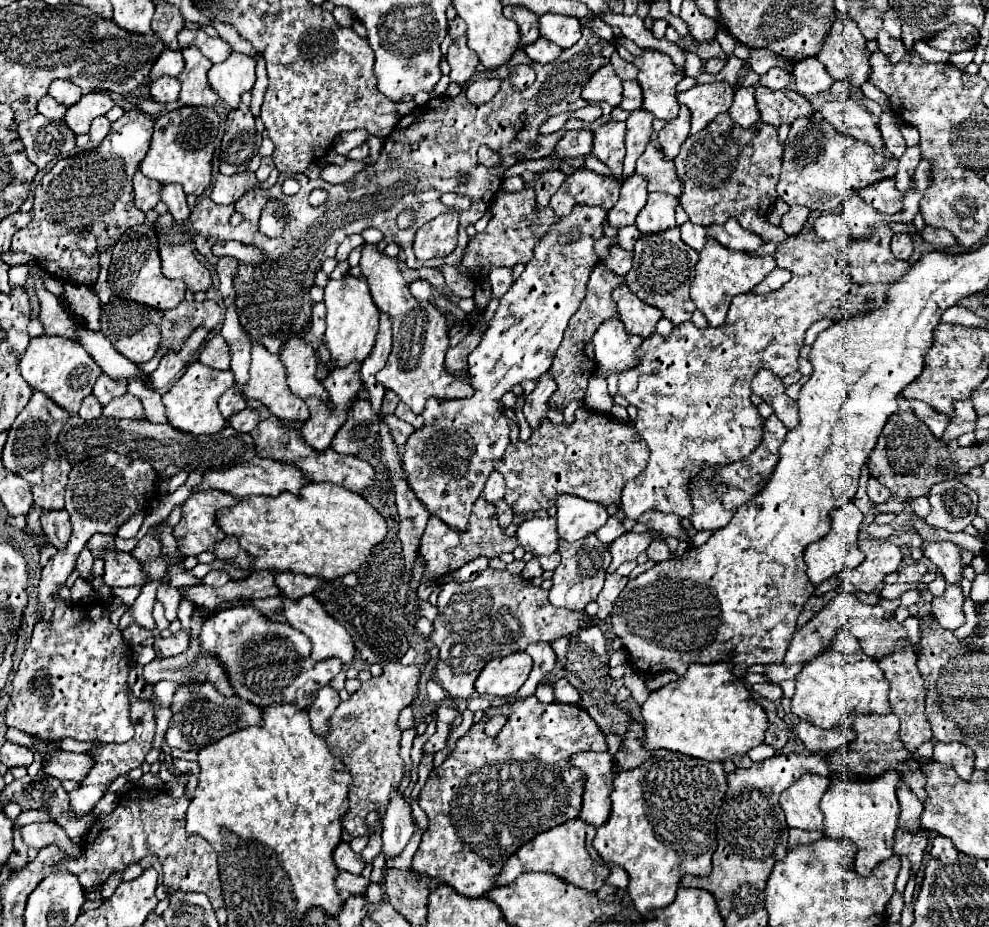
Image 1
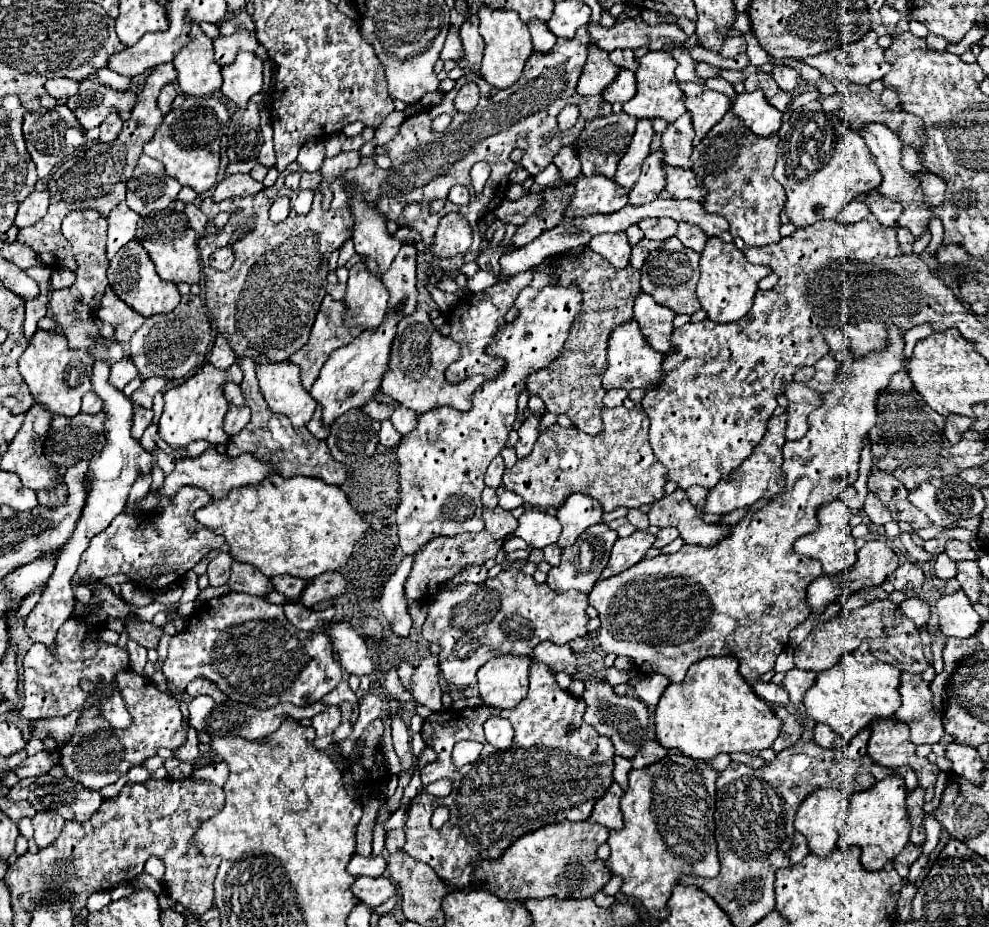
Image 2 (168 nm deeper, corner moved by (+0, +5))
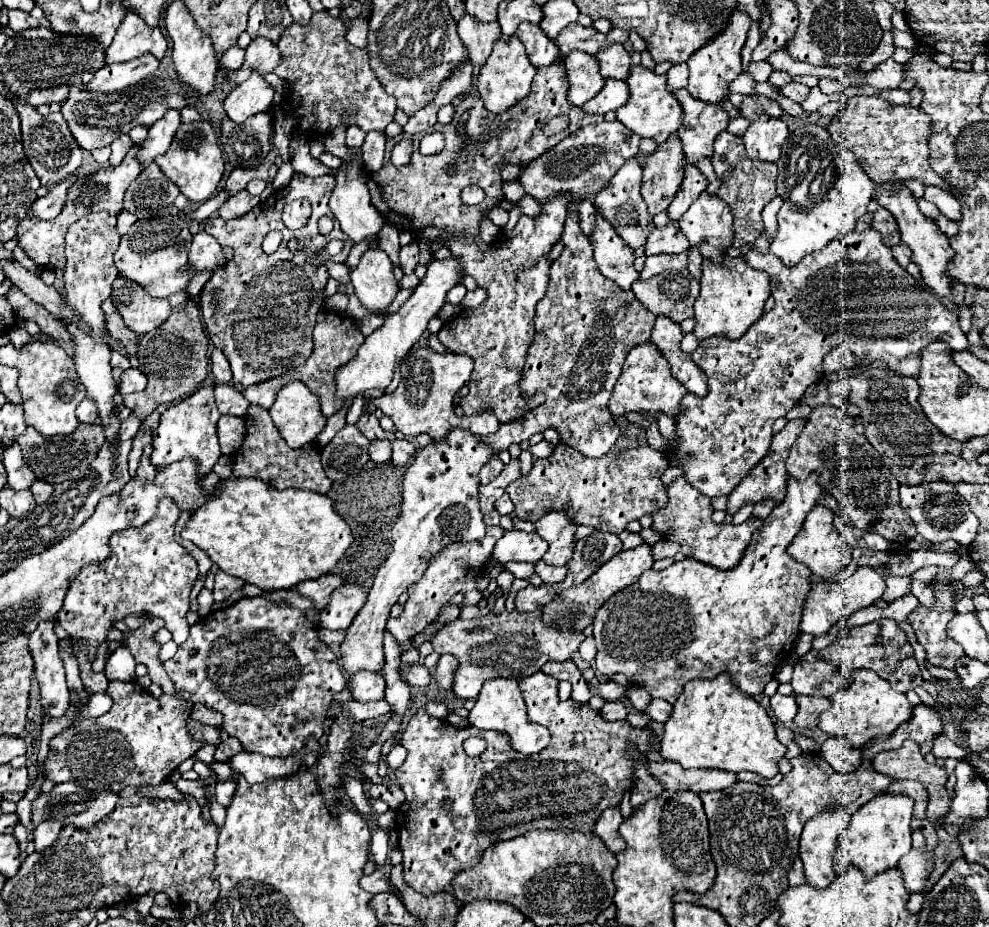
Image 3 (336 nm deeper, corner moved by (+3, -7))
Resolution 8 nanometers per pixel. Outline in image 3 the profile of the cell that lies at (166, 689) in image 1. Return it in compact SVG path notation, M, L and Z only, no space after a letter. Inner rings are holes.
M243 597L243 599L239 599L237 603L233 603L231 607L221 609L221 611L211 611L207 617L199 619L199 621L191 627L189 639L187 639L183 645L179 645L177 653L175 653L169 661L165 661L165 671L167 671L167 675L171 677L171 681L175 683L177 695L179 695L181 699L187 699L187 701L193 701L193 703L203 703L203 705L207 705L207 707L211 707L211 709L223 713L225 719L223 719L223 725L221 725L221 727L223 727L231 737L237 737L237 739L243 743L245 751L249 751L249 753L263 753L263 755L267 755L267 757L287 757L287 755L297 753L297 751L303 747L305 737L309 737L309 735L321 737L321 735L323 735L321 723L323 723L323 719L327 717L325 711L327 711L329 703L333 701L333 695L347 687L347 679L345 679L345 675L343 675L343 669L341 669L341 663L339 663L337 655L335 655L325 643L321 643L321 641L317 639L317 631L319 631L319 626L311 625L311 623L303 617L303 611L299 611L299 609L291 609L291 607L287 607L285 603L275 605L275 603L271 603L267 597Z

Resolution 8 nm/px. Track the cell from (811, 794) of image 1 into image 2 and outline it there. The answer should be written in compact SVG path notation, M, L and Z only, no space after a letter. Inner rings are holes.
M818 789L810 795L800 811L796 813L796 831L800 831L806 841L810 853L818 857L828 857L838 841L836 817L842 809L844 793L840 789Z

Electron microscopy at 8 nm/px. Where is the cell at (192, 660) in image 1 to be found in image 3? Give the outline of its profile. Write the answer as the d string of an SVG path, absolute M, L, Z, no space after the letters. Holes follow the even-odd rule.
M195 703L191 709L191 717L203 725L211 725L211 727L219 727L223 721L223 715L219 715L215 709L209 709L201 703Z

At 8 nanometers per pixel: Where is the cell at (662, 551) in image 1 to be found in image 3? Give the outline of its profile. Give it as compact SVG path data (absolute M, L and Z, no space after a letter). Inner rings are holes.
M661 539L653 545L653 559L665 559L665 557L675 557L675 553L679 551L679 545L667 539Z

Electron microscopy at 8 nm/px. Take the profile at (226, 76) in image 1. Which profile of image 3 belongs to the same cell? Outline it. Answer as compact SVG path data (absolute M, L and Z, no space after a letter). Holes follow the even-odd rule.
M255 71L247 81L237 85L223 101L223 109L231 121L243 123L247 117L267 111L273 99L273 87Z

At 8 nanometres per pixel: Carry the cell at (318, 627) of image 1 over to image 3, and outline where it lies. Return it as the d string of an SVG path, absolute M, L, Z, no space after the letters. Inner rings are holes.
M357 671L349 679L349 689L353 699L357 701L373 701L385 697L385 679L379 673L371 671Z

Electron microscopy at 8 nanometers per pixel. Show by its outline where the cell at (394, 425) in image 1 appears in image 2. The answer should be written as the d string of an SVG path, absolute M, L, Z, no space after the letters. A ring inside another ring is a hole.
M382 421L382 427L380 427L380 433L378 433L378 439L384 447L396 447L400 443L400 435L394 431L394 425L390 421Z

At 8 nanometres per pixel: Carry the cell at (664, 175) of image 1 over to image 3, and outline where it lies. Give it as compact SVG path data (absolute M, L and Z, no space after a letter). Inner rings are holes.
M703 191L677 219L677 225L683 229L683 235L691 245L697 245L705 259L721 261L727 247L731 247L733 215L719 197Z

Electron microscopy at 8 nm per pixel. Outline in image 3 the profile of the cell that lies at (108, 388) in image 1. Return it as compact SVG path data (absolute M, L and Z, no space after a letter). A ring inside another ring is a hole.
M129 367L129 369L127 369L127 371L123 371L123 375L121 375L119 393L121 393L121 395L137 393L137 391L143 391L143 389L145 389L145 385L147 385L145 375L143 375L139 369Z

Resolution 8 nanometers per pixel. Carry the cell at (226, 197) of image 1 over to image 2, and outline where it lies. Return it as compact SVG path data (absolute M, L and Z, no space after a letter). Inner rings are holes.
M232 175L232 177L224 177L224 181L216 187L212 199L216 203L224 201L224 199L230 199L230 197L244 197L244 195L256 195L258 191L262 191L264 185L254 181L250 175Z

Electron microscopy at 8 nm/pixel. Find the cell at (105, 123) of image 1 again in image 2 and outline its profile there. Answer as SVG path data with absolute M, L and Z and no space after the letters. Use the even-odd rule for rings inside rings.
M110 113L108 119L100 125L100 141L112 143L120 135L122 125L124 125L124 121L120 119L120 115L118 113Z

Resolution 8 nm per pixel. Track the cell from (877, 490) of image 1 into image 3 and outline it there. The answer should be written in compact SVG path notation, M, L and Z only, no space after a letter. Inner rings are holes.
M861 531L861 539L863 539L863 543L869 549L875 549L875 551L881 551L881 549L887 551L887 549L891 549L891 543L885 537L881 537L877 533L871 533L871 531Z

